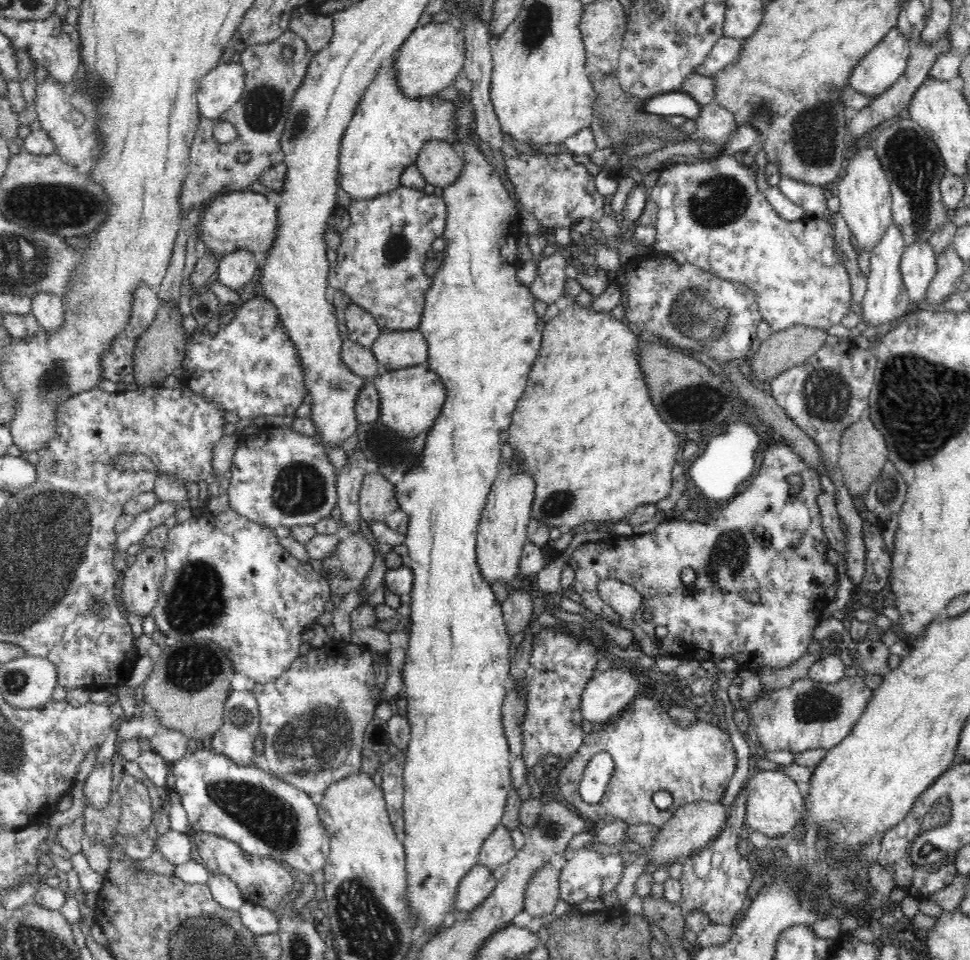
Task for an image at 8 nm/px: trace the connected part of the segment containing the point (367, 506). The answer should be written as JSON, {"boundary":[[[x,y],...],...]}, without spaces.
{"boundary":[[[377,471],[365,475],[359,495],[359,516],[371,525],[383,522],[397,509],[395,485]]]}

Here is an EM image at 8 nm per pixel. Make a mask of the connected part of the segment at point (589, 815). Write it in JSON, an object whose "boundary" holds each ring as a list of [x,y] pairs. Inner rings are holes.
{"boundary":[[[639,696],[623,711],[603,723],[601,730],[585,735],[582,746],[570,756],[565,765],[556,780],[556,786],[560,792],[559,799],[574,808],[580,816],[590,822],[592,827],[604,823],[607,814],[613,816],[614,821],[624,821],[628,825],[650,824],[661,827],[674,816],[681,806],[700,801],[721,802],[729,780],[733,778],[736,769],[736,749],[734,749],[731,736],[720,730],[718,726],[698,720],[694,725],[680,727],[668,715],[666,708],[661,709],[658,699]],[[599,752],[610,754],[614,761],[614,771],[610,781],[606,784],[606,790],[600,802],[598,804],[584,803],[579,793],[579,784],[588,763]],[[658,790],[665,790],[672,796],[672,804],[666,810],[658,809],[652,801],[652,794]]]}

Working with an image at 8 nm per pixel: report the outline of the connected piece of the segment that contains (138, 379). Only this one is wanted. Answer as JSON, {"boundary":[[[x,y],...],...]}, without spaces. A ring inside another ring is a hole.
{"boundary":[[[162,305],[153,323],[140,335],[136,341],[134,352],[134,383],[138,387],[162,387],[164,381],[178,366],[183,363],[187,351],[184,336],[187,332],[182,327],[182,316],[178,307]]]}

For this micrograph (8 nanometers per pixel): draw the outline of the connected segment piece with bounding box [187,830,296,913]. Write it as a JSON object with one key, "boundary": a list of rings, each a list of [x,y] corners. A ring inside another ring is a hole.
{"boundary":[[[191,830],[187,832],[187,836],[190,837],[194,852],[198,852],[198,856],[202,858],[202,865],[208,869],[209,874],[224,874],[230,877],[242,891],[244,900],[270,909],[274,913],[280,900],[293,889],[292,884],[296,879],[294,873],[278,861],[244,853],[238,844],[213,834]]]}

